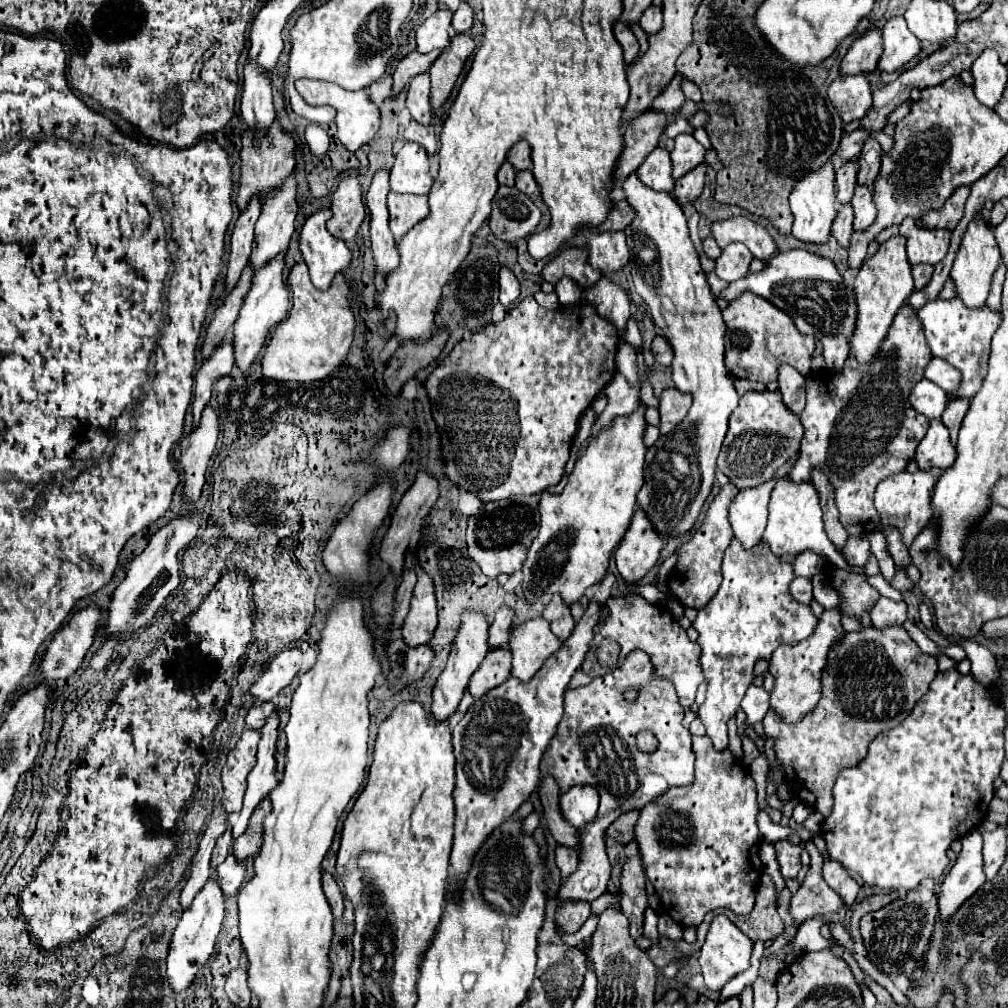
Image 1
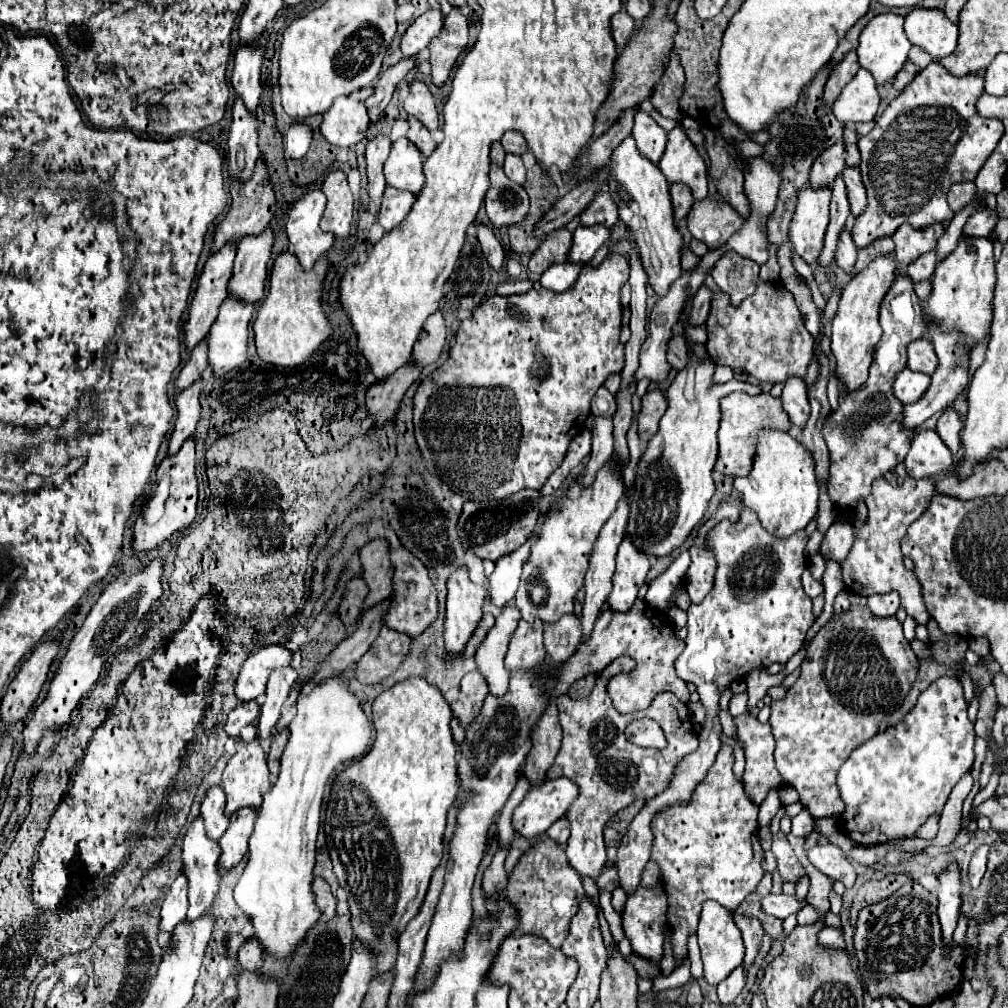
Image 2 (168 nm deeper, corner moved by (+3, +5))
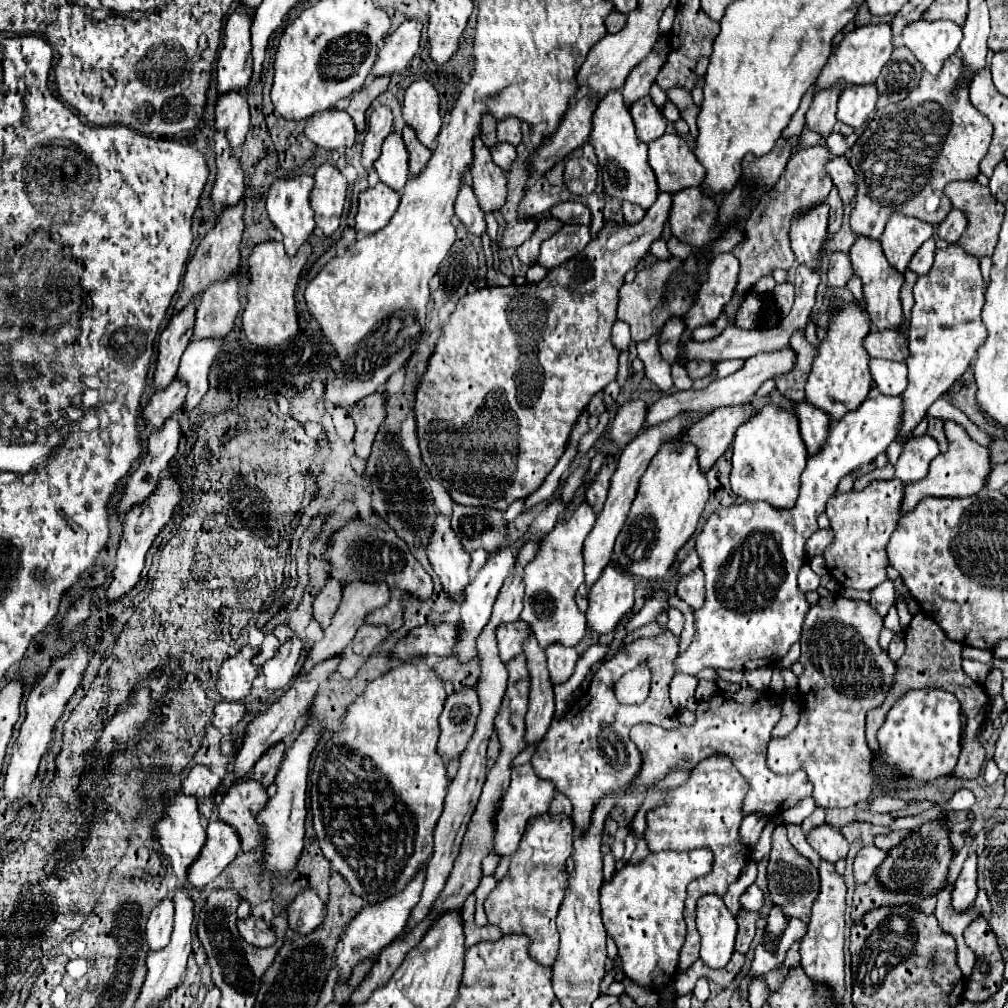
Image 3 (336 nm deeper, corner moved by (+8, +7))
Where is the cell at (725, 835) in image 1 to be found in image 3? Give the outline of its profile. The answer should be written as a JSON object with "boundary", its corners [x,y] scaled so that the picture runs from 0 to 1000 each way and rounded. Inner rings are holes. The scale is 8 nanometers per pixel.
{"boundary":[[[720,748],[702,750],[690,762],[687,764],[687,772],[681,780],[669,784],[661,798],[647,804],[641,813],[643,821],[639,827],[639,833],[645,841],[645,845],[659,845],[659,843],[671,843],[671,845],[685,845],[690,841],[702,841],[708,847],[706,863],[688,873],[683,879],[683,891],[679,901],[679,913],[681,913],[681,933],[675,942],[673,950],[673,962],[681,964],[690,952],[692,952],[692,923],[688,917],[690,909],[690,895],[692,891],[700,887],[712,887],[718,889],[722,885],[722,879],[732,873],[738,859],[742,857],[744,841],[736,837],[734,833],[734,817],[736,817],[736,792],[740,790],[742,778],[736,770],[732,770],[728,758],[724,758],[724,752]]]}

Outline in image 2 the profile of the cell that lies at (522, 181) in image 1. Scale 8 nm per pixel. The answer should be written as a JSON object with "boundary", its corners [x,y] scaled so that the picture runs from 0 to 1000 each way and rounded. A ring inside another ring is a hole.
{"boundary":[[[503,153],[503,155],[501,155],[501,161],[499,161],[499,169],[501,169],[501,173],[503,173],[509,181],[521,183],[521,165],[519,165],[517,155]]]}

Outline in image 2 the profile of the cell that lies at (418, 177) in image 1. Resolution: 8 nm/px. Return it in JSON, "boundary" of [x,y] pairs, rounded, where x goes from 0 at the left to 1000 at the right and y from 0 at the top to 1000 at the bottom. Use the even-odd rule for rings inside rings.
{"boundary":[[[396,137],[388,145],[388,153],[382,161],[382,179],[386,185],[414,192],[420,183],[420,155],[410,141]]]}

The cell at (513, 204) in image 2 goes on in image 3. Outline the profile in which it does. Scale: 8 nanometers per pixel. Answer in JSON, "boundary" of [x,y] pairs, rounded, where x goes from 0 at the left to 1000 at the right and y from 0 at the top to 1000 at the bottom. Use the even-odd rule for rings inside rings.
{"boundary":[[[476,137],[470,141],[470,192],[480,210],[494,210],[504,196],[504,179],[502,171],[494,167],[486,155],[486,149],[478,143]]]}

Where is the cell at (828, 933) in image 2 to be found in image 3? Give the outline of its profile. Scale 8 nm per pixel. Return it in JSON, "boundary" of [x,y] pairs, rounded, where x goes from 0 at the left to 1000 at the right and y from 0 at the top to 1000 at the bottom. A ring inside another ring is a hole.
{"boundary":[[[813,857],[813,887],[810,891],[810,895],[806,897],[806,909],[804,909],[804,917],[802,917],[802,925],[800,929],[794,933],[794,958],[798,960],[798,964],[806,970],[806,972],[813,972],[819,974],[825,984],[827,984],[827,992],[835,994],[837,988],[837,889],[839,889],[839,877],[835,873],[835,869],[829,867],[827,857]]]}

